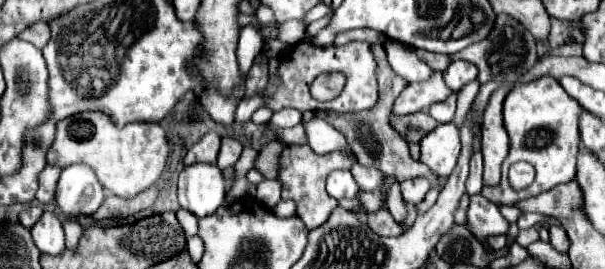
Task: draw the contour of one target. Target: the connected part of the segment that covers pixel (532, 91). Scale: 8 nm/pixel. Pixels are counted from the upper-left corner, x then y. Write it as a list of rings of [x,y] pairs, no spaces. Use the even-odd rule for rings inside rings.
[[[541,77],[533,83],[513,87],[513,91],[509,91],[503,103],[503,121],[505,121],[505,129],[511,139],[509,157],[503,163],[501,183],[497,187],[483,187],[481,195],[493,203],[513,205],[519,199],[535,197],[543,191],[553,189],[559,183],[569,183],[571,179],[575,179],[577,151],[581,147],[581,135],[579,135],[581,113],[583,113],[581,105],[573,97],[569,97],[567,91],[553,77]],[[517,161],[531,163],[537,173],[535,181],[521,191],[513,189],[507,179],[509,167]]]

